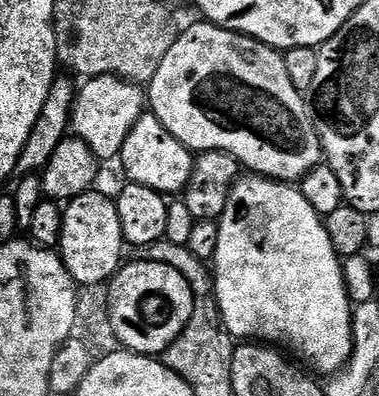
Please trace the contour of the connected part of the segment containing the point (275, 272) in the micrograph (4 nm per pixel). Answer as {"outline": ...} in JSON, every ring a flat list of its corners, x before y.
{"outline":[[241,176,232,185,230,195,226,199,226,207,218,218,218,224,220,230,218,231,218,251,214,258,214,294,224,328,236,339,251,339,256,343,276,343,272,341,280,341,281,346,279,345,279,348,281,350,287,351,293,358,301,357,305,361,303,364,309,370,317,369,318,372,324,373,323,375,331,375,343,369,344,364,348,361,348,356,352,354,354,305,349,300,347,287,344,285,341,258,336,256,334,247,330,243,330,235,326,235,326,227,320,214,314,211,314,207,310,207,310,203,306,203,306,199,301,195,299,188,283,181,273,181,271,177]]}

